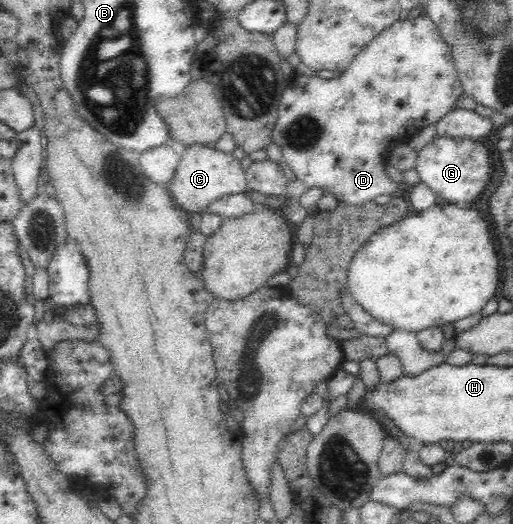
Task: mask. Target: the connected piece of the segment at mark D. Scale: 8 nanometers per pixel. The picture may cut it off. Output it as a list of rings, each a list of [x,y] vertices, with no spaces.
[[[418,16],[416,18],[405,18],[403,21],[395,21],[390,27],[381,31],[370,43],[366,44],[361,54],[358,54],[350,65],[338,75],[334,75],[330,79],[321,79],[318,76],[308,76],[304,74],[295,74],[286,85],[278,105],[278,115],[276,124],[271,134],[271,142],[276,144],[282,150],[282,160],[288,164],[294,173],[294,179],[302,182],[311,190],[313,188],[321,189],[323,194],[332,194],[339,203],[348,203],[355,207],[364,207],[368,203],[375,203],[379,196],[397,195],[403,189],[399,187],[393,179],[386,173],[387,158],[389,153],[400,145],[407,144],[411,141],[414,135],[418,135],[428,124],[436,124],[442,116],[445,116],[449,111],[456,109],[456,102],[460,95],[463,94],[463,85],[457,76],[457,71],[454,65],[454,60],[451,54],[450,46],[444,41],[442,34],[436,24],[428,17]]]

